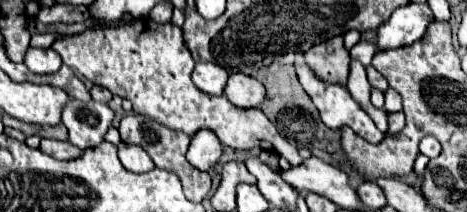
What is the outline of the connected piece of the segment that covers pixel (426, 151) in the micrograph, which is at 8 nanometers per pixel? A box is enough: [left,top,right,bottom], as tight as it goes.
[420,136,440,158]

